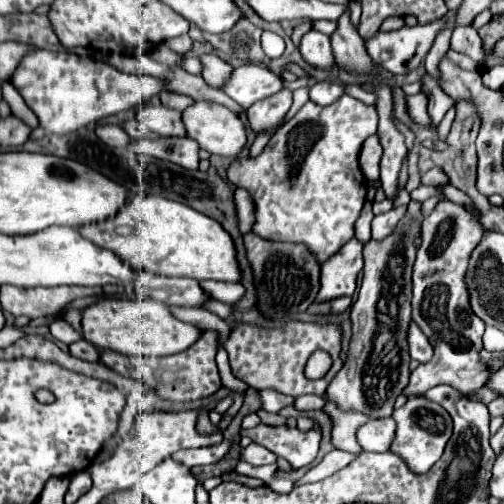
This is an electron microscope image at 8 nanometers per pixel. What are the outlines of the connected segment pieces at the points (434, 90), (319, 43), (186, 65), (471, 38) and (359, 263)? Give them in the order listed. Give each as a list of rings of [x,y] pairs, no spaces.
[[[423,75],[421,81],[423,81],[423,91],[429,93],[429,117],[431,117],[431,123],[435,127],[439,127],[439,123],[443,121],[445,111],[451,107],[453,99],[429,75]]]
[[[309,31],[303,35],[299,45],[303,61],[321,71],[329,71],[335,67],[335,55],[331,49],[331,39],[327,35],[321,35],[317,31]]]
[[[181,55],[181,63],[179,63],[181,69],[193,73],[193,75],[199,75],[201,73],[201,63],[197,57],[189,57],[189,55]]]
[[[461,27],[453,29],[451,35],[451,49],[469,55],[475,63],[483,63],[483,49],[481,49],[481,39],[473,27]]]
[[[353,237],[339,253],[331,255],[321,265],[321,289],[315,302],[329,301],[341,295],[353,295],[357,287],[357,275],[363,269],[363,243]]]

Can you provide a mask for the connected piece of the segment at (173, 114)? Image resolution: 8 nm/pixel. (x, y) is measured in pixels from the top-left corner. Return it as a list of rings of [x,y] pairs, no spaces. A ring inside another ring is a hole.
[[[141,105],[139,113],[137,113],[139,123],[149,129],[155,131],[159,135],[165,137],[187,137],[187,129],[185,123],[181,119],[181,113],[175,109],[167,109],[165,105]]]

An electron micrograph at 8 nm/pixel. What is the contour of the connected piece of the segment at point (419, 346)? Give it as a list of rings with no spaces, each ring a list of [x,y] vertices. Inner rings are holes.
[[[411,321],[411,325],[409,325],[407,341],[409,341],[409,355],[411,355],[411,359],[415,359],[419,363],[427,363],[433,357],[433,347],[429,345],[427,337],[423,335],[423,331],[417,327],[415,321]]]

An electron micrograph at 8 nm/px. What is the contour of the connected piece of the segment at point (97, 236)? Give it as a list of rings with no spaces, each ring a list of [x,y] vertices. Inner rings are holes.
[[[137,195],[113,221],[105,221],[105,225],[87,225],[79,231],[93,243],[117,253],[117,257],[133,269],[169,277],[193,277],[197,281],[241,281],[235,241],[221,229],[221,223],[165,197]]]

